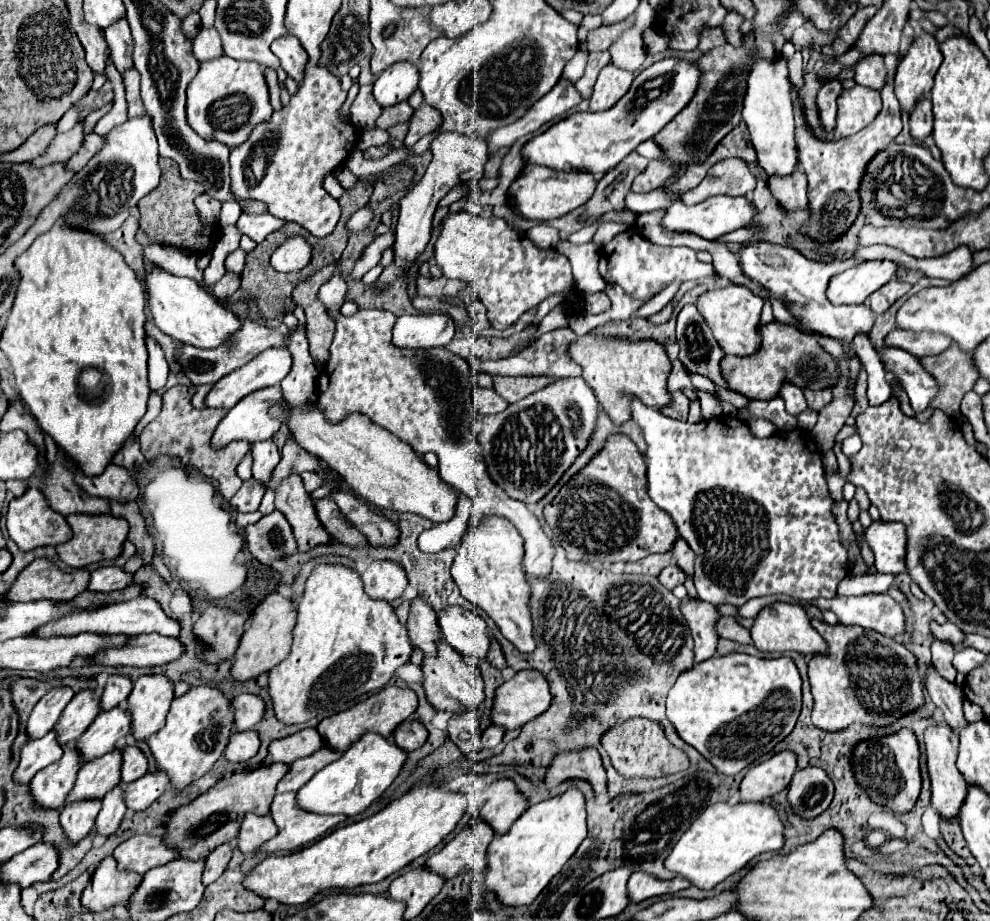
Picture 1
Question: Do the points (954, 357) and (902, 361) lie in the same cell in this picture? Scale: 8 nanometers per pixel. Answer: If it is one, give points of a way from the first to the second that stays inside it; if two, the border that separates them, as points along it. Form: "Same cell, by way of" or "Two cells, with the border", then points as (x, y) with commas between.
Two cells, with the border (915, 413), (922, 413), (932, 403), (938, 391), (934, 377), (928, 374), (928, 371), (920, 364), (919, 359)

